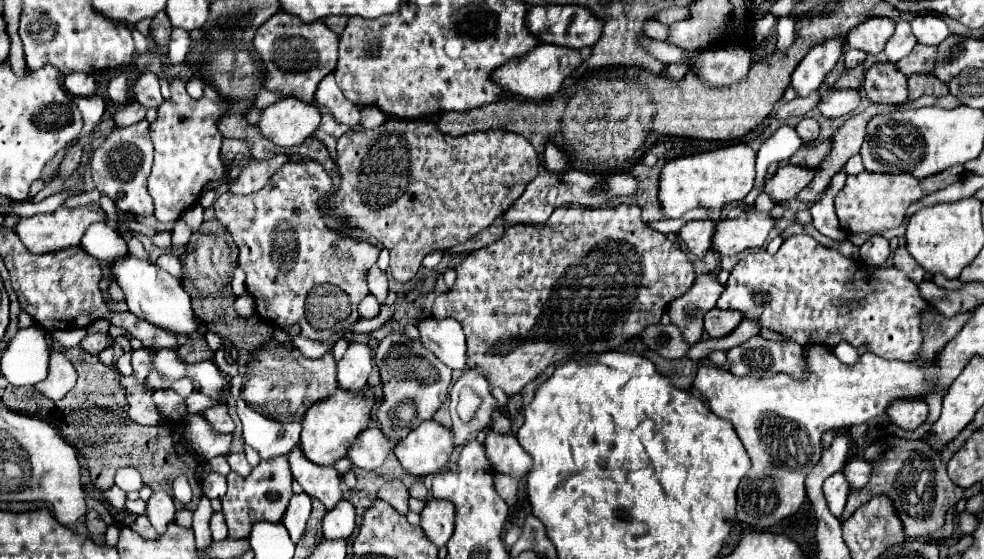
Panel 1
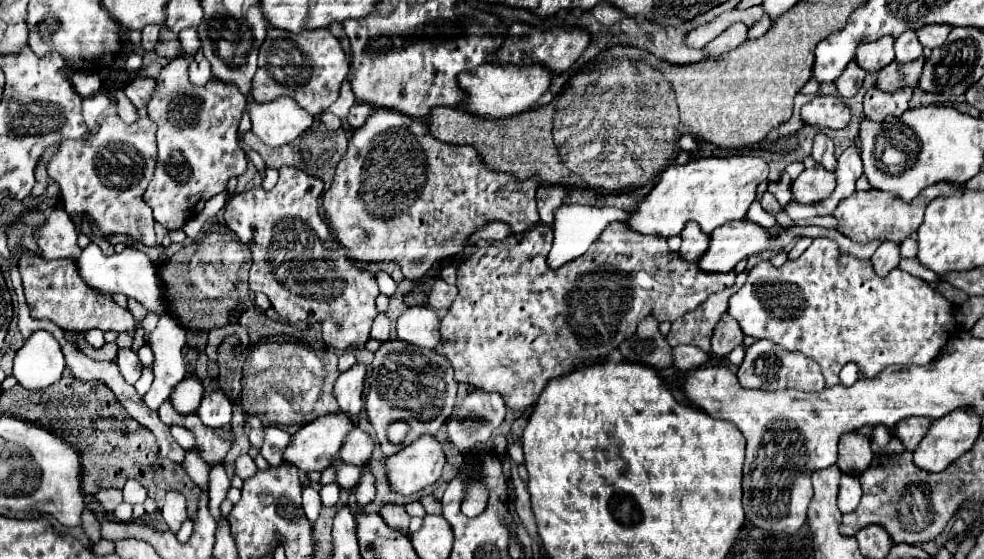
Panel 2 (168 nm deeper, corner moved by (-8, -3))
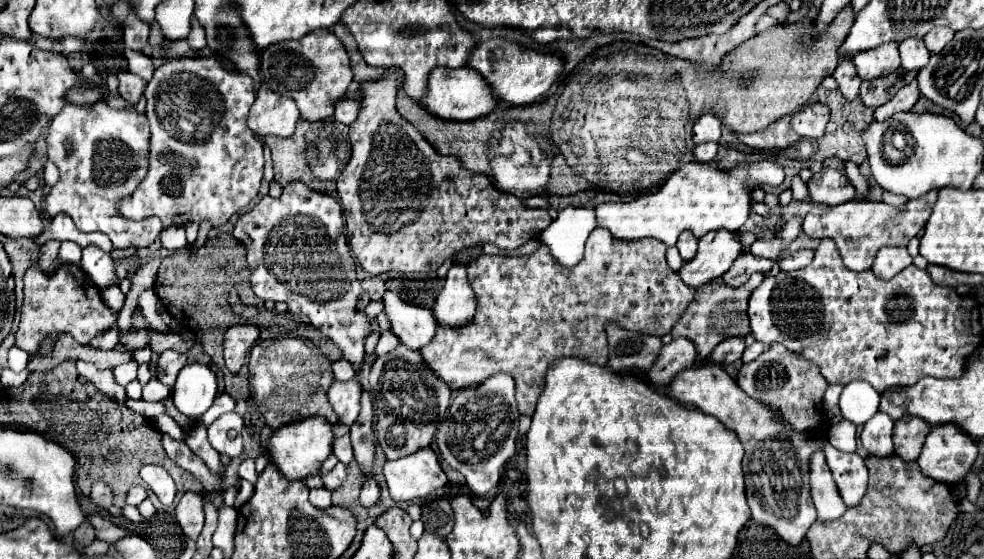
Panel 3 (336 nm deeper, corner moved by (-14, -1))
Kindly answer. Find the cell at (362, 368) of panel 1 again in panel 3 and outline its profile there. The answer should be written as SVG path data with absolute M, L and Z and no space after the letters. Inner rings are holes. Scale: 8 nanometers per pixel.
M354 377L350 381L334 381L328 389L328 401L340 417L340 423L352 425L360 413L362 385Z

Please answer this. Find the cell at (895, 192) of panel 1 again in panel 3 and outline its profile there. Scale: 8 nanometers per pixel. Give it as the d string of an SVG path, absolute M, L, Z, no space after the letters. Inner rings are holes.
M934 189L924 193L924 197L906 201L900 209L884 201L868 201L868 199L846 201L844 205L836 205L836 207L814 205L810 213L804 217L802 229L806 235L816 239L824 239L824 237L834 239L844 259L844 265L852 271L866 271L872 267L872 261L876 259L880 247L908 245L908 241L920 233L920 229L926 225L934 209L936 199L938 199L938 191Z

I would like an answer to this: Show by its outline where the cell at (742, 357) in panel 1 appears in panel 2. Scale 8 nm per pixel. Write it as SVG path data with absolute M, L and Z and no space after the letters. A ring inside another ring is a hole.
M768 339L756 341L746 349L744 363L738 367L736 373L740 385L744 389L762 389L762 391L778 391L778 389L800 389L800 391L822 391L824 379L816 361L802 353L790 353Z

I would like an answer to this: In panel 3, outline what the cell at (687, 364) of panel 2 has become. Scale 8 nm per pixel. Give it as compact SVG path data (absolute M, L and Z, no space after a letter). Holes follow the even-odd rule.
M680 337L674 339L670 345L664 345L660 351L660 357L656 359L656 365L646 373L646 377L654 385L670 385L670 381L684 369L692 367L696 363L698 349L692 341Z

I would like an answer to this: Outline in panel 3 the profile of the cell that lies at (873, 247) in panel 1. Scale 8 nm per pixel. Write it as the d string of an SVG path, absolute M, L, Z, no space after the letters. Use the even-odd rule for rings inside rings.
M882 247L874 259L872 271L880 279L892 279L910 265L912 265L912 257L906 251L906 247Z

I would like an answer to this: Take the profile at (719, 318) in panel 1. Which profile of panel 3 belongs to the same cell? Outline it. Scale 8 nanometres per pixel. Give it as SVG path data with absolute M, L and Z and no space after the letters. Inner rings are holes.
M730 337L728 341L722 341L720 345L714 347L714 351L710 353L710 359L714 363L734 363L742 357L744 347L746 343L742 337Z

